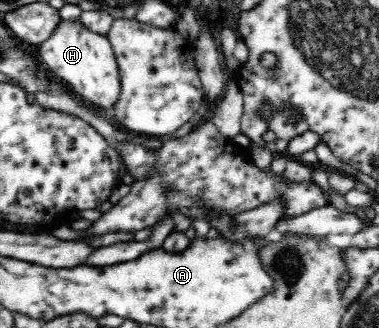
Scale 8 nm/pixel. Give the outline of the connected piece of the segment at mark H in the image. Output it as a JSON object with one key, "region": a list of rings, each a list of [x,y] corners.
{"region":[[[61,20],[57,29],[38,45],[38,59],[43,68],[57,81],[66,84],[75,96],[92,109],[112,108],[120,94],[118,63],[106,35],[94,33],[75,21]]]}

